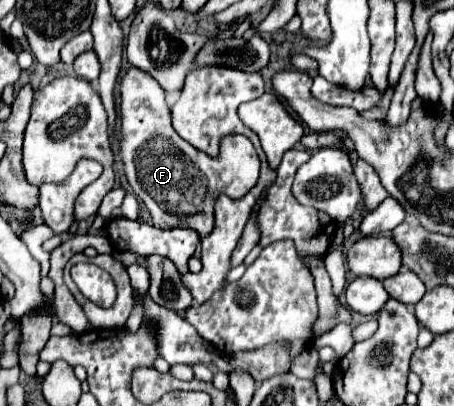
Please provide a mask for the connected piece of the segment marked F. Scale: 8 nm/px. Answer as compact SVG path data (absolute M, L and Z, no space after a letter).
M131 68L121 76L121 158L127 180L153 216L155 228L193 228L201 236L213 228L213 204L219 194L243 196L259 178L259 156L245 136L225 136L221 158L209 158L179 138L171 126L165 92L149 74Z

